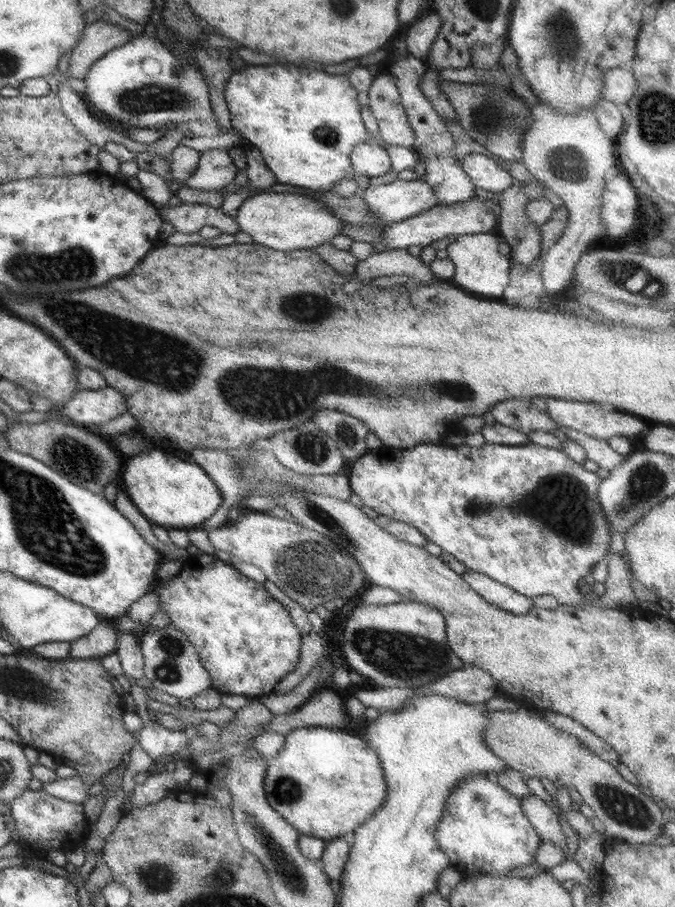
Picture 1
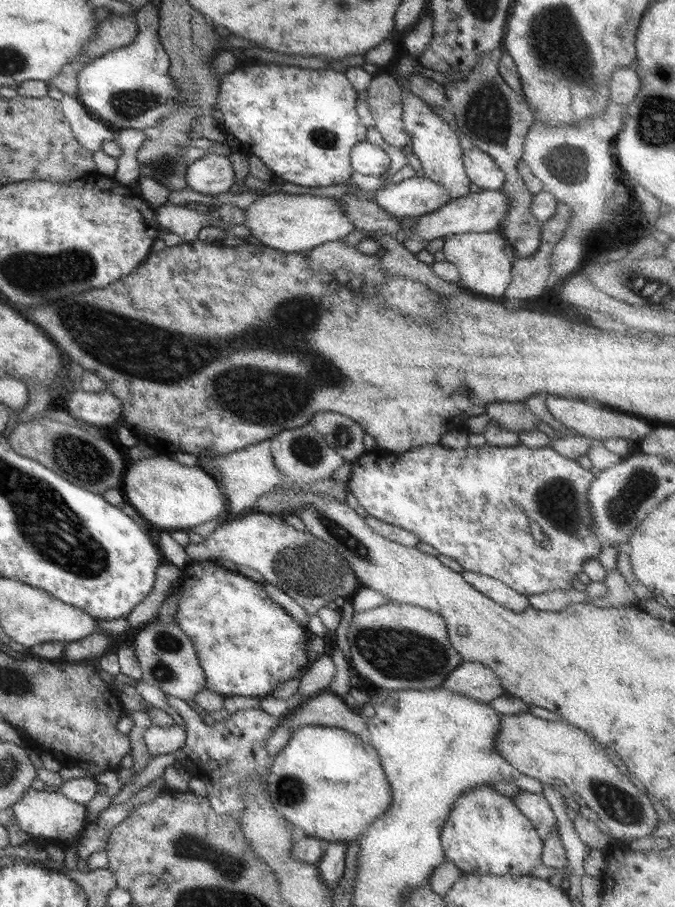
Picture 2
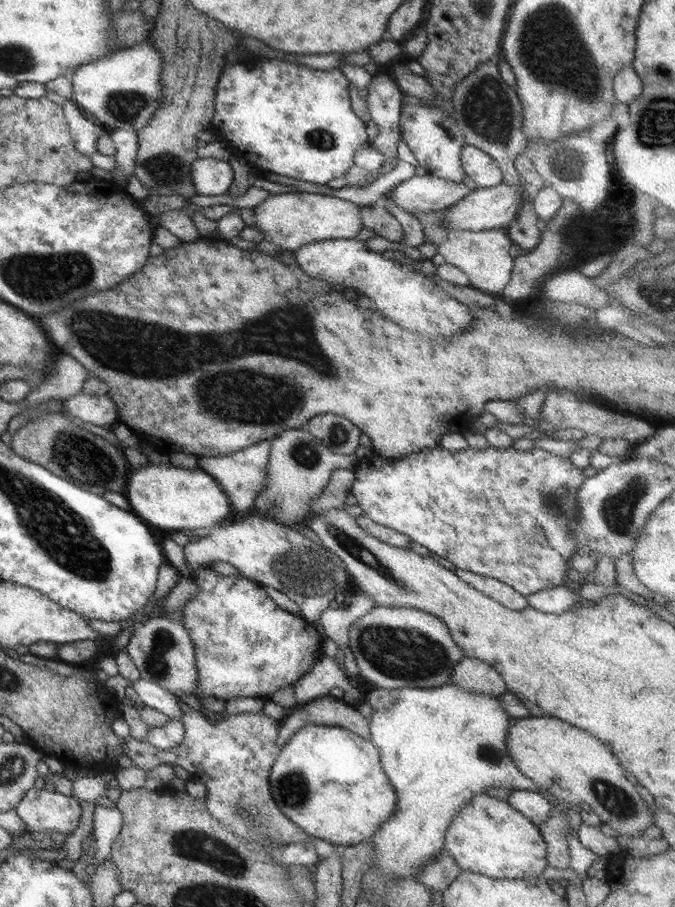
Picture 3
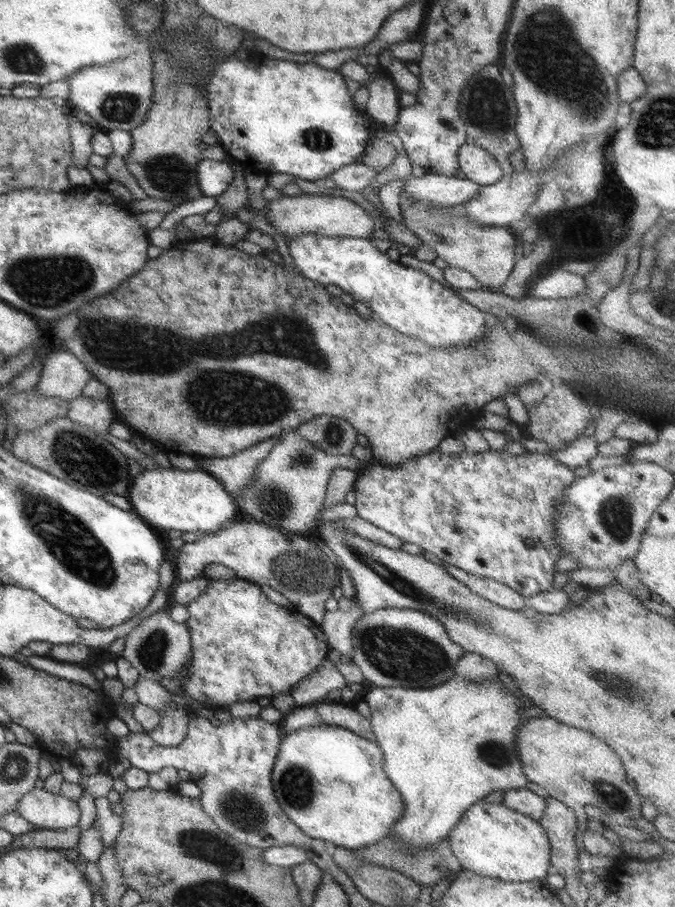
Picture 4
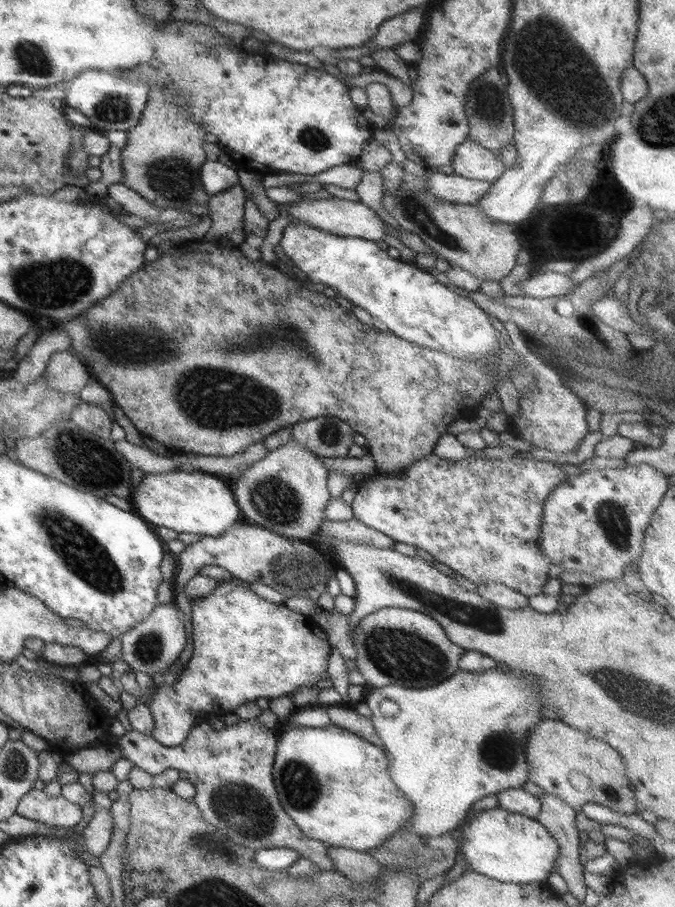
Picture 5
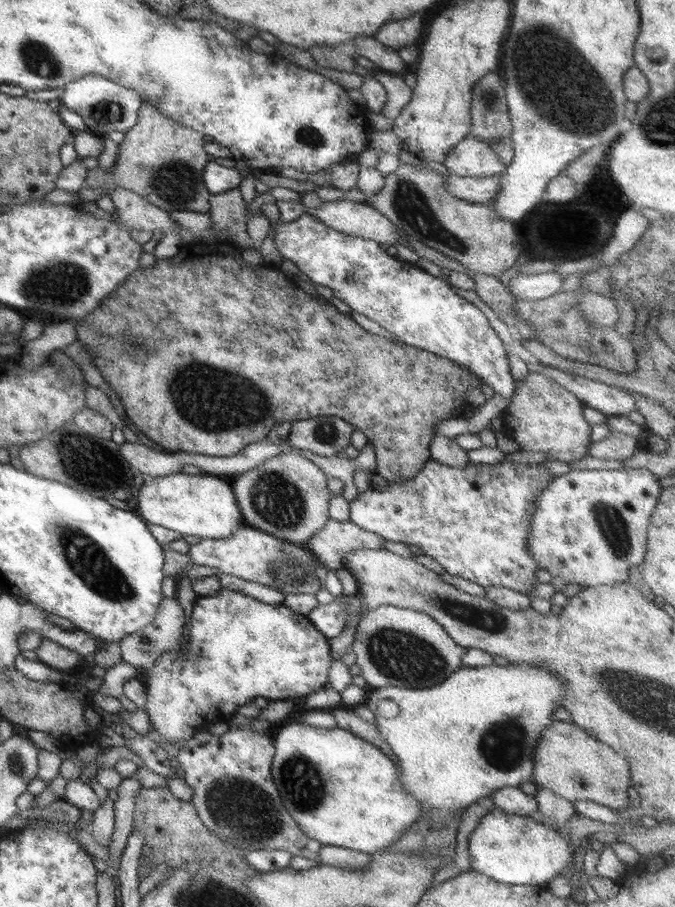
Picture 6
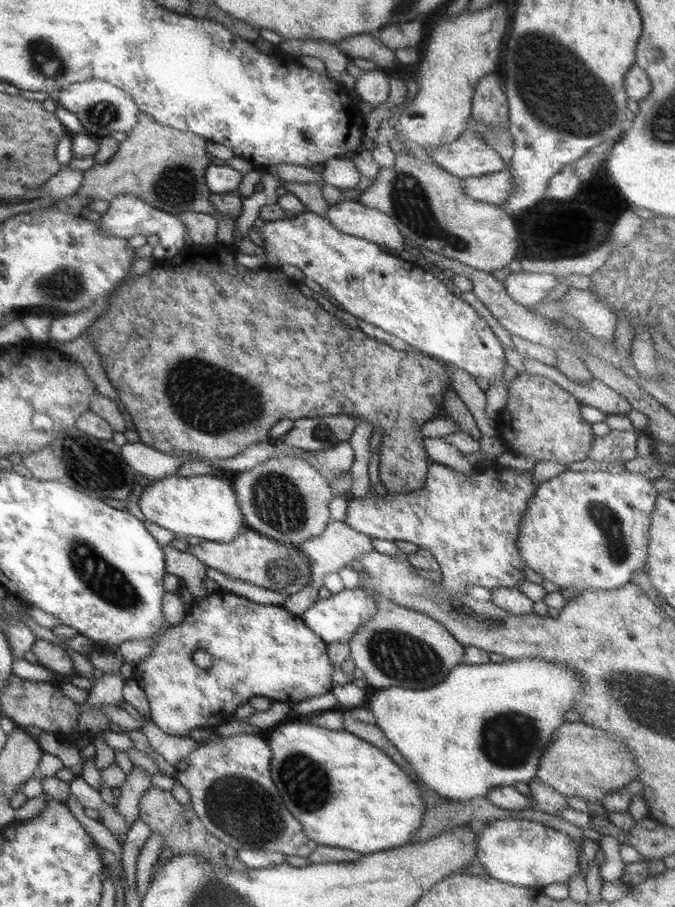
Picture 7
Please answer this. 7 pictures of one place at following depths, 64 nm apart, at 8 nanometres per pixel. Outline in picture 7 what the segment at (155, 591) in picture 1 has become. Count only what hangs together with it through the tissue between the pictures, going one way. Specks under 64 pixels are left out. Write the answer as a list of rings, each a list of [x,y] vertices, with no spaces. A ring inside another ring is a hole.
[[[213,592],[201,600],[195,599],[193,604],[186,609],[184,617],[177,624],[167,627],[154,638],[154,643],[150,646],[149,654],[145,655],[137,664],[134,664],[132,679],[141,687],[141,690],[145,694],[149,707],[147,720],[151,720],[161,732],[169,734],[169,736],[188,736],[189,731],[193,730],[193,728],[209,728],[213,730],[223,722],[231,719],[235,708],[239,705],[245,705],[248,703],[249,698],[253,696],[263,696],[263,698],[269,698],[279,703],[299,703],[330,692],[330,689],[333,687],[331,680],[332,665],[329,664],[329,659],[327,659],[325,646],[326,644],[303,624],[298,615],[285,610],[283,606],[260,605],[229,592]],[[196,648],[209,652],[212,656],[211,668],[197,668],[193,664],[190,656],[192,650]]]

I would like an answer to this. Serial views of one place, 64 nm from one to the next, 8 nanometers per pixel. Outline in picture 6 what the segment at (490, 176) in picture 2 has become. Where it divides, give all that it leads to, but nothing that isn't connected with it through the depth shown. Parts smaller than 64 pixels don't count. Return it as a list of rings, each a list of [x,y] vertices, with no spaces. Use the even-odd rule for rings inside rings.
[[[467,134],[446,150],[438,167],[447,175],[486,177],[499,176],[506,166],[483,141]]]

